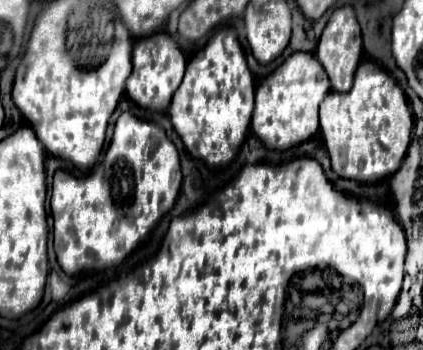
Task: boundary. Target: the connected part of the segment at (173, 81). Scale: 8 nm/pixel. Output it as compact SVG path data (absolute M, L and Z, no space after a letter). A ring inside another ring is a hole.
M159 32L137 40L133 46L133 72L127 80L127 98L151 112L167 110L171 104L173 92L179 88L183 80L185 66L187 66L187 60L169 34Z

